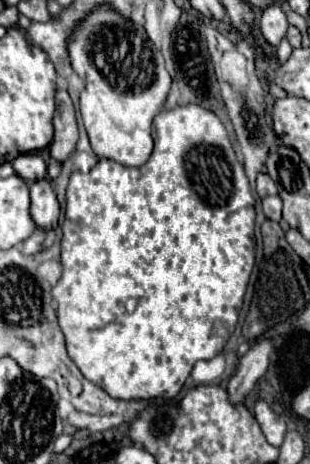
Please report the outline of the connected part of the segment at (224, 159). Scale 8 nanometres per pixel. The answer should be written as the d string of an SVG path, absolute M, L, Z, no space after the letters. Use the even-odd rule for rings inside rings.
M187 103L187 105L159 111L153 119L153 127L155 127L155 137L153 137L155 149L145 165L125 167L111 159L99 159L99 163L89 173L75 171L67 185L67 209L65 209L65 225L63 225L63 239L61 239L63 275L59 283L53 287L53 297L59 303L57 317L65 333L69 357L75 361L83 377L103 387L115 399L175 397L181 391L185 379L189 377L197 361L213 359L215 355L219 355L237 325L245 287L255 263L255 243L253 243L255 199L249 189L249 211L247 211L247 205L241 203L243 193L247 193L247 175L243 171L243 165L235 157L235 151L231 147L231 141L219 117L197 103Z

